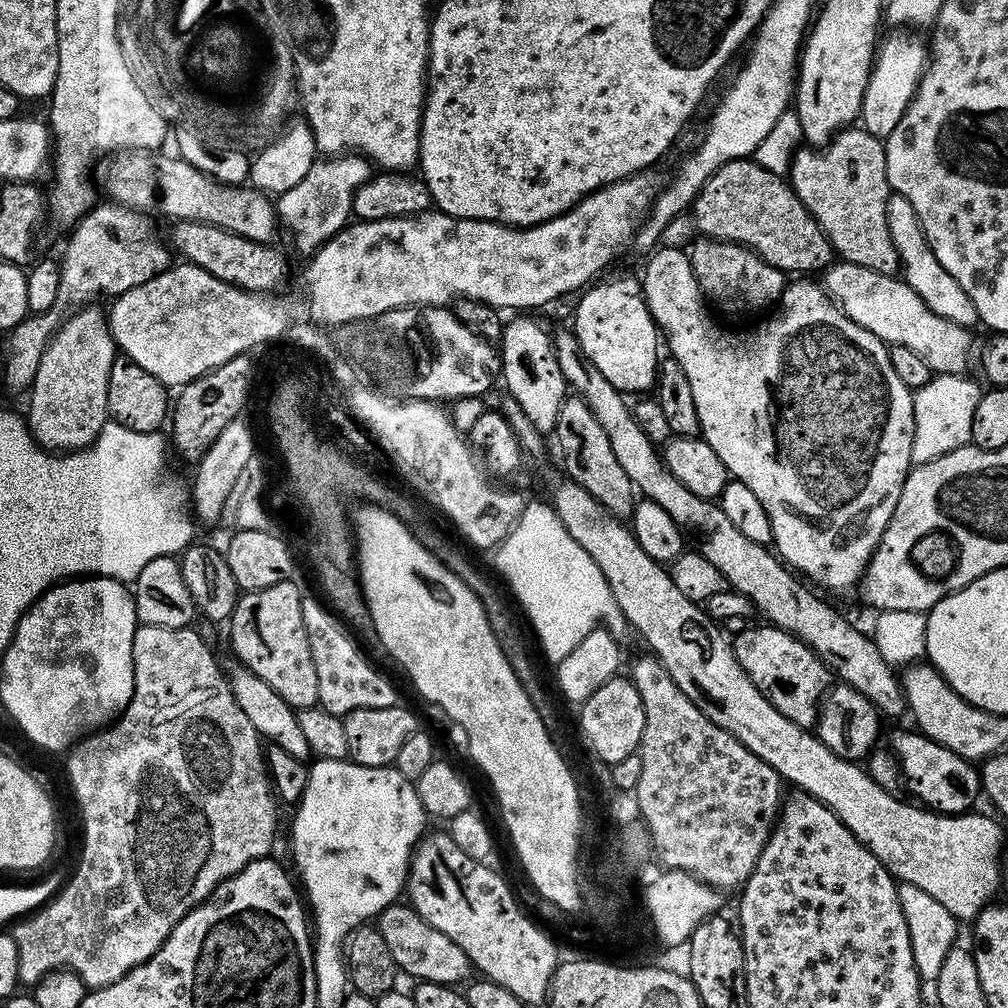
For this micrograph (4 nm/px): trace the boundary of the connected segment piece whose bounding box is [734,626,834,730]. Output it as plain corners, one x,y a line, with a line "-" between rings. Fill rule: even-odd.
775,626
748,628
734,636
736,657
746,674
762,690
772,703
790,722
800,728
811,729
815,725
821,703
833,683
833,673
821,662
819,656
807,648
797,636

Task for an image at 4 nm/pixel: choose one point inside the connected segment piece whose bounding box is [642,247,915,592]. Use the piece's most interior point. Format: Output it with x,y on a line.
806,409

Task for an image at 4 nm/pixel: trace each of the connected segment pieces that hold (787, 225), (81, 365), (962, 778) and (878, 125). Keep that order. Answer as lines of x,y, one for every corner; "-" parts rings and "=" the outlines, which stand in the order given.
752,158
731,160
729,164
717,170
696,195
690,215
695,224
695,231
701,237
741,244
756,252
770,266
780,268
785,274
812,274
808,272
816,271
819,273
827,269
834,260
832,243
826,238
815,218
808,213
804,203
797,198
791,183
784,176
770,173
=
107,326
100,328
57,328
48,341
42,354
42,362
38,362
38,374
34,378
28,400
26,419
28,428
36,443
45,450
56,454
67,454
88,447
98,438
105,424
109,423
108,387
110,386
110,370
114,366
118,349
112,339
112,332
=
919,730
912,732
896,732
892,736
891,751
900,761
900,775
903,787
913,792
915,799
923,807
942,812
950,816
961,815
973,807
972,804
982,792
980,769
973,761
954,754
954,750
946,750
929,736
=
896,36
879,45
878,55
872,65
868,77
868,89
864,95
862,109
862,127
871,136
886,138
898,126
906,106
912,101
916,86
920,82
926,67
926,48
916,40
907,40
904,36

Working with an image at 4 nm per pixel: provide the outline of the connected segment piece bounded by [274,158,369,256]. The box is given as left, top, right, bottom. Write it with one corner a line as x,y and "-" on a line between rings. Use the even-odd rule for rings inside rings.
320,158
298,185
277,197
274,204
277,217
282,221
283,227
285,224
292,228
297,242
301,244
298,248
300,253
306,254
305,256
313,255
325,240
347,227
352,216
353,194
357,190
357,182
369,175
367,167
369,165
360,158
-
351,176
356,179
355,182
351,180

